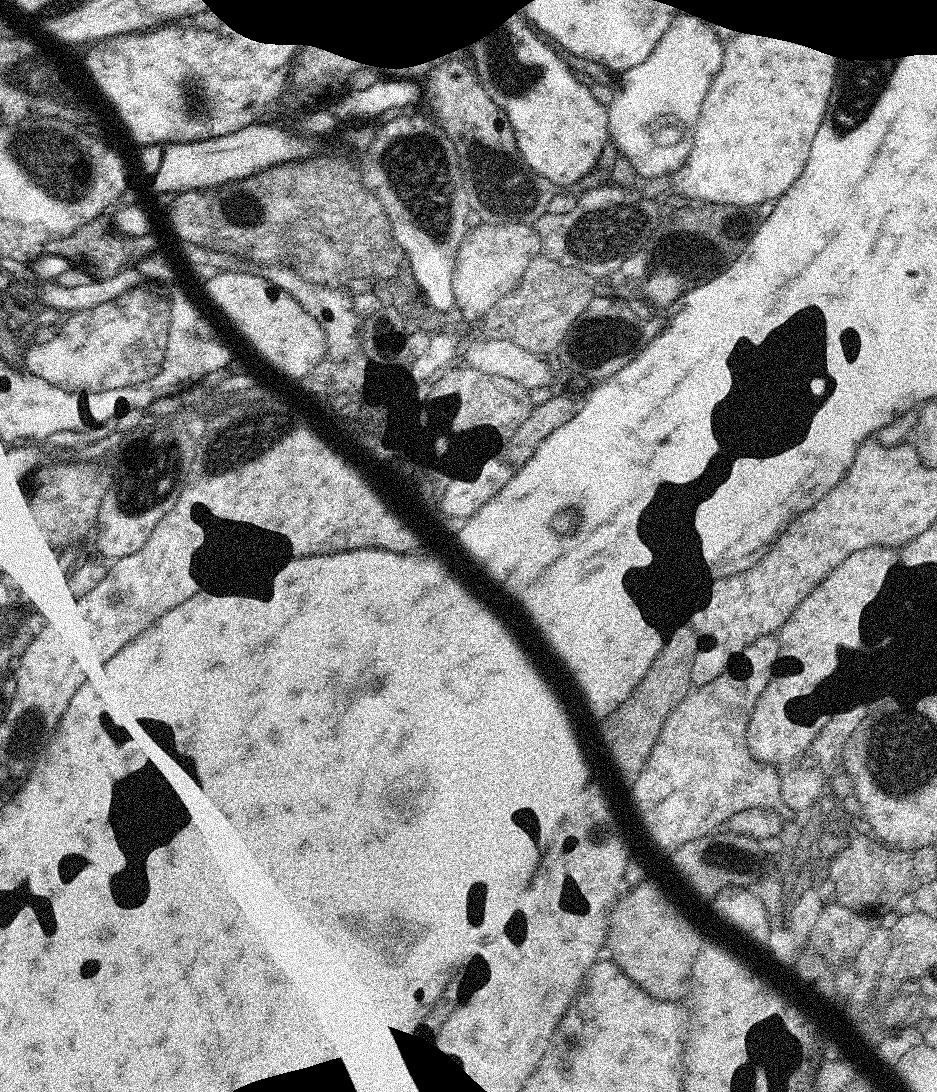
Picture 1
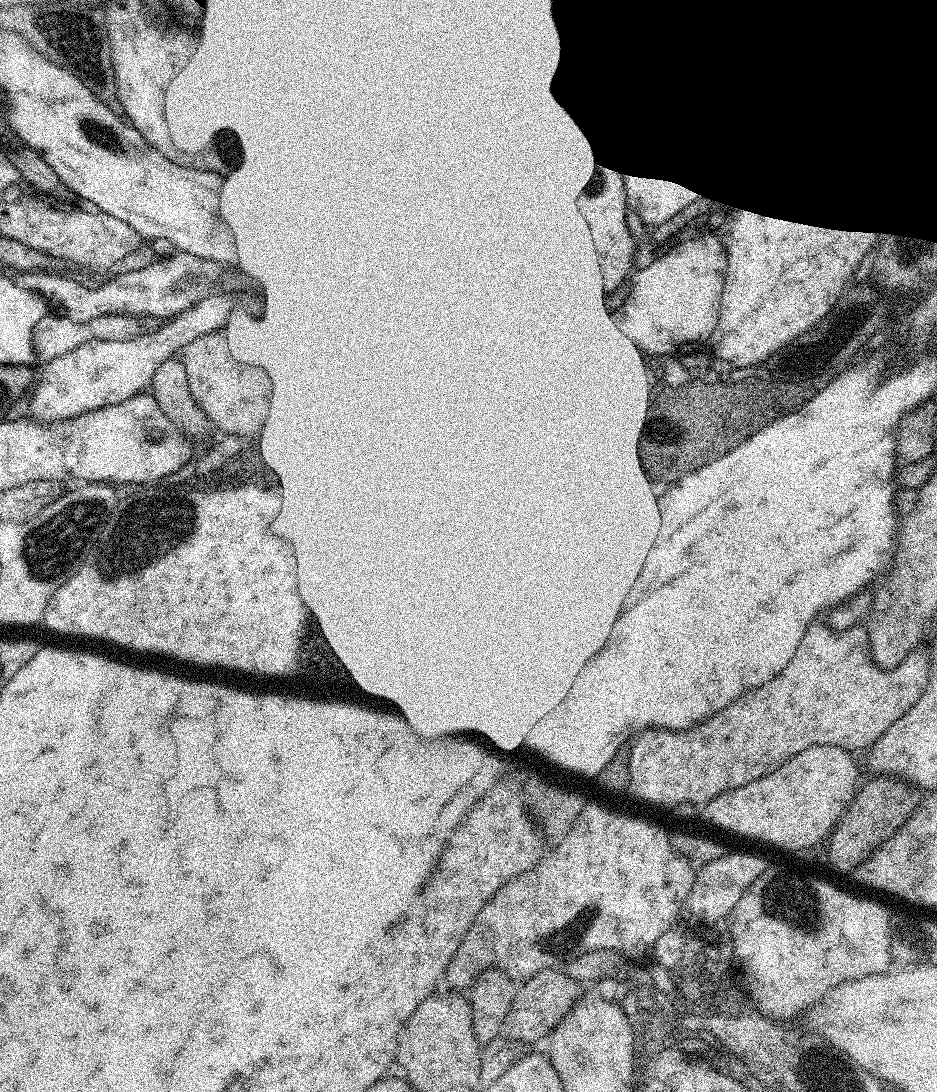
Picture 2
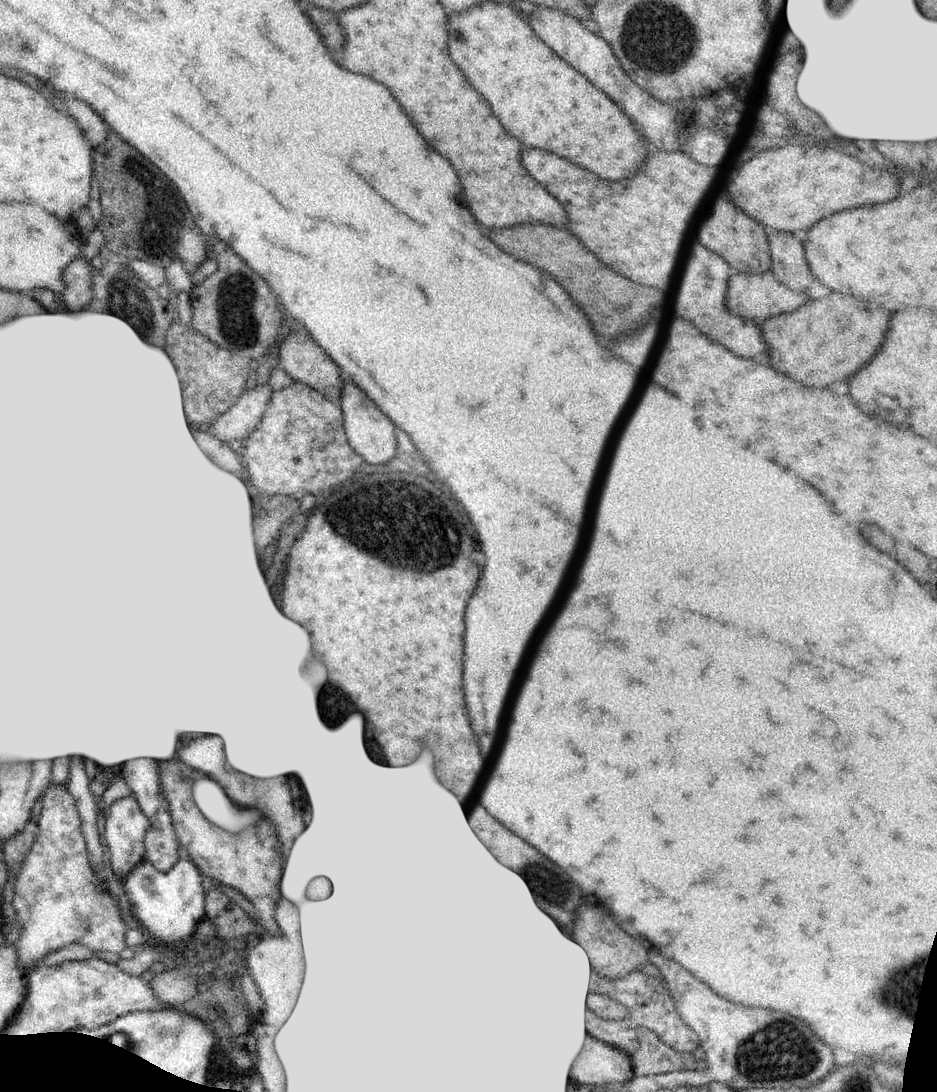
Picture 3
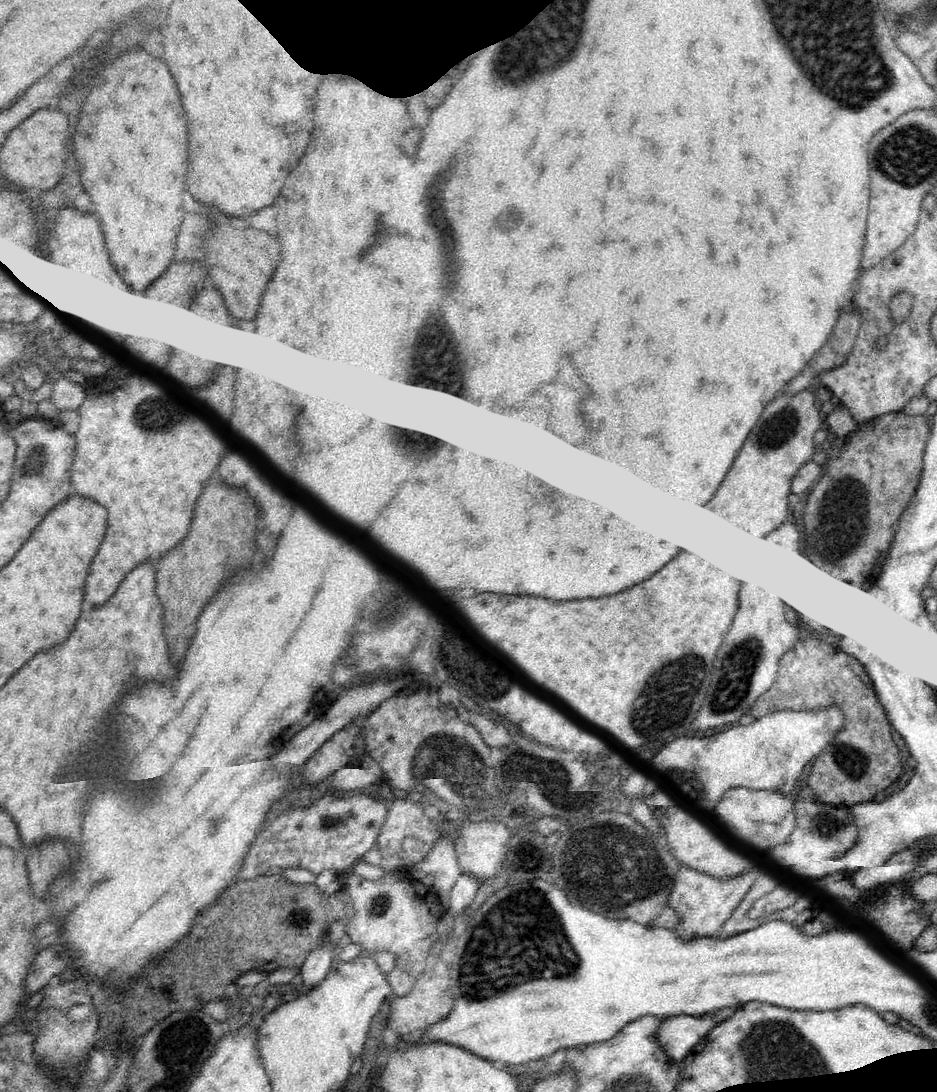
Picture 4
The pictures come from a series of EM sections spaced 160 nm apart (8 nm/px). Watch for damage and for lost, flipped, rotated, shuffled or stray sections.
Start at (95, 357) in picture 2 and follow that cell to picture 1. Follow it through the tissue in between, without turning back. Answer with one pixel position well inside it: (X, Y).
(104, 348)

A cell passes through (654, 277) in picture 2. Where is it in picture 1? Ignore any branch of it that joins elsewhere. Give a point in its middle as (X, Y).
(652, 116)

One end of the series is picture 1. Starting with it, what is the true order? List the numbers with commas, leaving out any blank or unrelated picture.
1, 3, 2, 4

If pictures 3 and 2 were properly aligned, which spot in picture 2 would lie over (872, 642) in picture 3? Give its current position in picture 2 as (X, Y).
(145, 1071)

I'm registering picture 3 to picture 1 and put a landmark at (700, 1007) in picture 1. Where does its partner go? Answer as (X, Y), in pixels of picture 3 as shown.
(914, 286)

